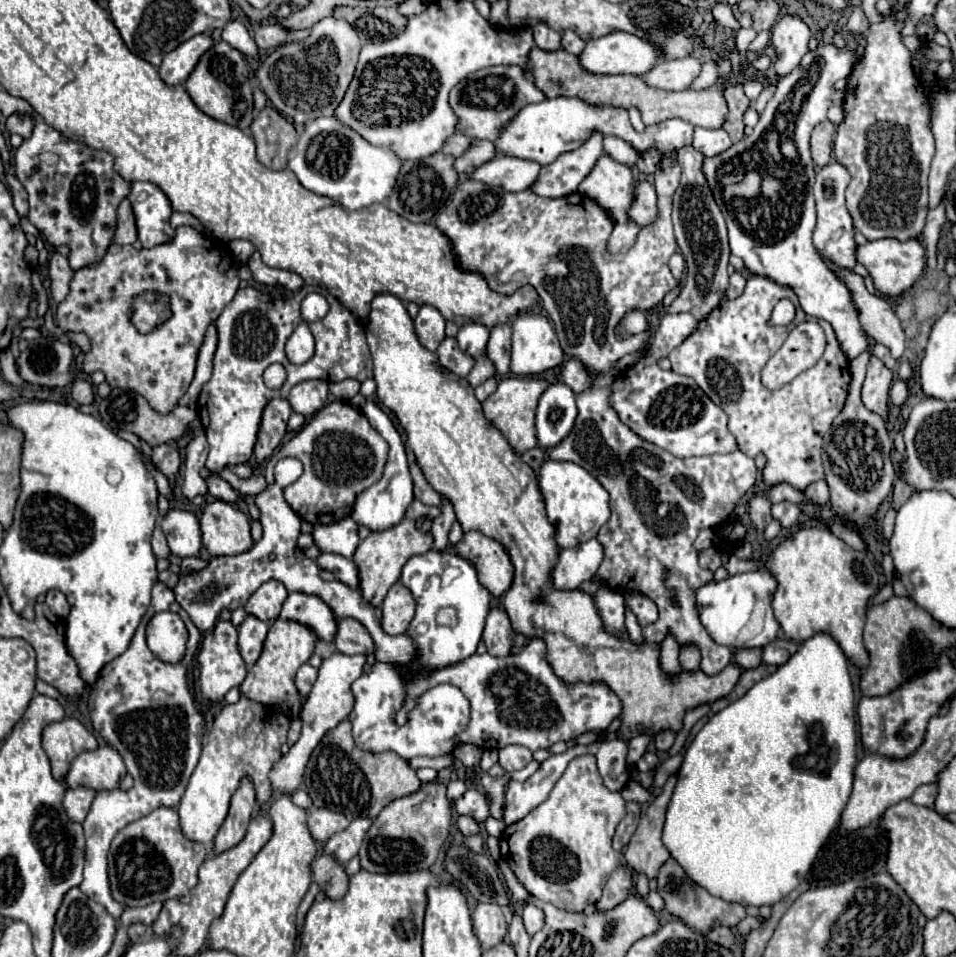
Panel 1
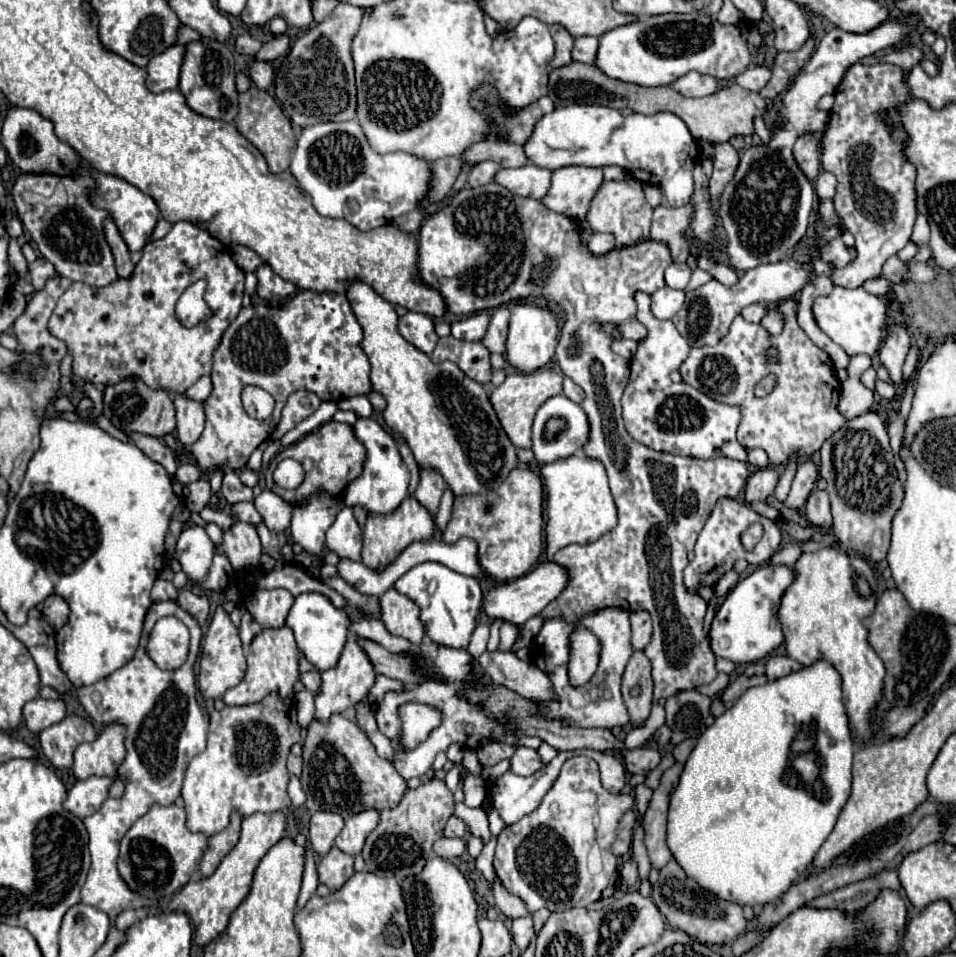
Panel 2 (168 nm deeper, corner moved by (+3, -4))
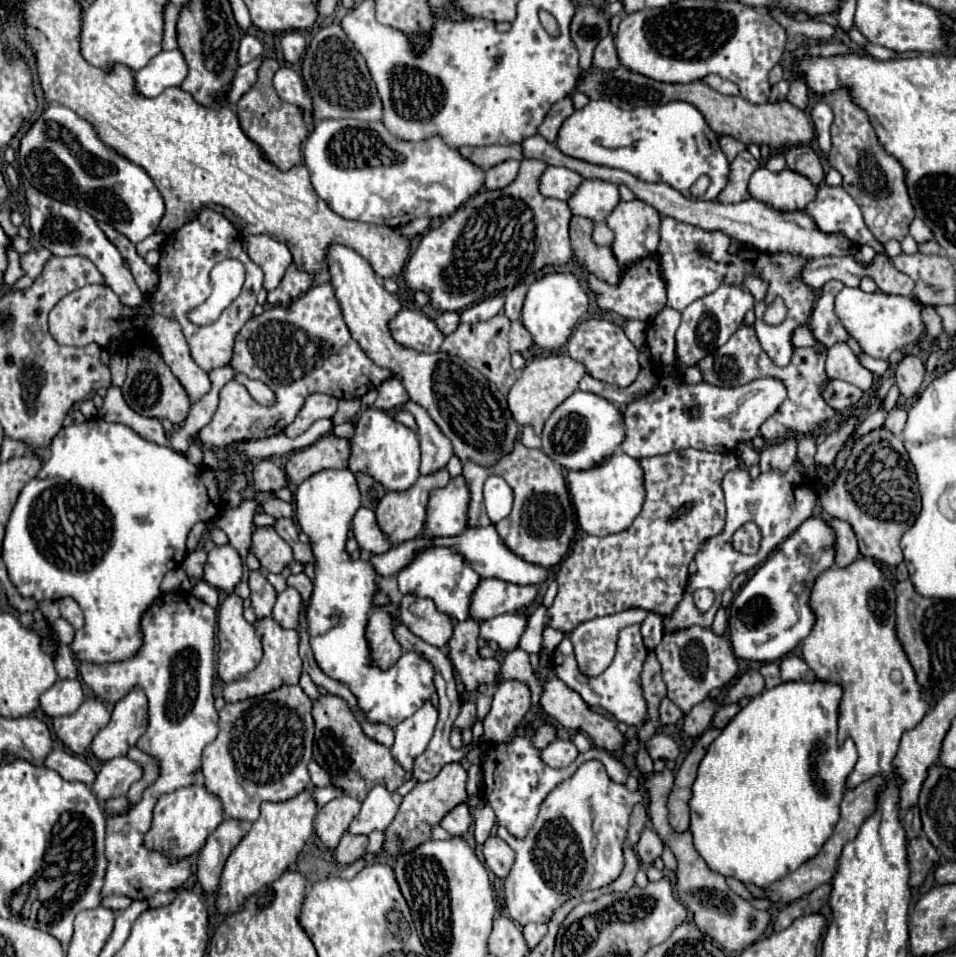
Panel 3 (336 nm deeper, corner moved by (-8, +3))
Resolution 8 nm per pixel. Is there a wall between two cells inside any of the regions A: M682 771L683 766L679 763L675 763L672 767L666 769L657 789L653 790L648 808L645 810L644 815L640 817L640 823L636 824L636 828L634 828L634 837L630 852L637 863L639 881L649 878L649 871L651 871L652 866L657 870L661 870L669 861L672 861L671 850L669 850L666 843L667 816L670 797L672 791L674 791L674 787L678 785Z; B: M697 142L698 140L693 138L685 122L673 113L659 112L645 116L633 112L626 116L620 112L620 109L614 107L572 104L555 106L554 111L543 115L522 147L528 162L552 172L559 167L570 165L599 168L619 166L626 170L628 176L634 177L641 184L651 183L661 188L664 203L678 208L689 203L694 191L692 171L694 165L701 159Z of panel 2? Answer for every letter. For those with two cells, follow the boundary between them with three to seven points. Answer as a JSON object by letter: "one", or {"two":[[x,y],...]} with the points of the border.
{"A":{"two":[[640,821],[643,832],[642,842],[651,866]]},"B":"one"}

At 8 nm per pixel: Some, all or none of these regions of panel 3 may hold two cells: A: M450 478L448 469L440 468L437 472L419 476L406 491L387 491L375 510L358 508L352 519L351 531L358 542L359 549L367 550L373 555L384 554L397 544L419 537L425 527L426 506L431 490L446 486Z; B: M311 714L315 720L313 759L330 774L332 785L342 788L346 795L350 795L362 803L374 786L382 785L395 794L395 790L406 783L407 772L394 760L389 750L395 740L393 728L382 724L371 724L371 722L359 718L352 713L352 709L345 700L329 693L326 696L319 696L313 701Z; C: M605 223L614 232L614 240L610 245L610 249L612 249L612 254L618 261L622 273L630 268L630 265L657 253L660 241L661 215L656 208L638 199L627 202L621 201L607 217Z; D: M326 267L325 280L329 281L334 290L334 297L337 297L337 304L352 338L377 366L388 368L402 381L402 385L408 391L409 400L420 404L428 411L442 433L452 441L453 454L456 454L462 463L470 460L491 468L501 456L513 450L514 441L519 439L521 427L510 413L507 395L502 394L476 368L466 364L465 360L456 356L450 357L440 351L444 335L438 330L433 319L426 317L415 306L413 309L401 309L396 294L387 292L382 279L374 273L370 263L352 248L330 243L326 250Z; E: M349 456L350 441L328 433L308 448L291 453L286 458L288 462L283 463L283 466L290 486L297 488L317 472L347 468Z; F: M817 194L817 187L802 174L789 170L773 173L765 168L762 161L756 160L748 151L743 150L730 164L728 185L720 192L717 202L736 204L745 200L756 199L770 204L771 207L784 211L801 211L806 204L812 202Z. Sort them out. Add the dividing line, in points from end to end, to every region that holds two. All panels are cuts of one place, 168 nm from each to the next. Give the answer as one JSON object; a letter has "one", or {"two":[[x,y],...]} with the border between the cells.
{"A":{"two":[[375,510],[374,514],[380,529],[393,545]]},"B":{"two":[[360,718],[360,727],[363,733],[383,744],[388,749]]},"C":"one","D":{"two":[[401,309],[388,322],[391,337],[397,343],[417,351],[439,351]]},"E":"one","F":{"two":[[763,163],[751,174],[748,180],[748,192],[753,198]]}}

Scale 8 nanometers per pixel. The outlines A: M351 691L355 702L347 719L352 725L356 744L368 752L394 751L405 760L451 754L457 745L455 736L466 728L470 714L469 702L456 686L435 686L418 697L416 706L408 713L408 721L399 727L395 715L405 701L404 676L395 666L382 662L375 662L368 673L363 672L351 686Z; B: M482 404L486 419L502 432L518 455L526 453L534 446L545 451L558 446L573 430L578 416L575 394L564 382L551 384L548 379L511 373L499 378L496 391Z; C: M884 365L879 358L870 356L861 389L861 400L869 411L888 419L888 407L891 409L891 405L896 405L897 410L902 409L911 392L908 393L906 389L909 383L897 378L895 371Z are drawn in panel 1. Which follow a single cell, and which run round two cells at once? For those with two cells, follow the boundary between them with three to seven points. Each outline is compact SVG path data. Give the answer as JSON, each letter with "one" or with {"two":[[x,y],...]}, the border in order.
{"A":"one","B":{"two":[[550,383],[541,393],[535,408],[534,427],[537,445]]},"C":{"two":[[896,377],[890,383],[888,389],[890,405]]}}

